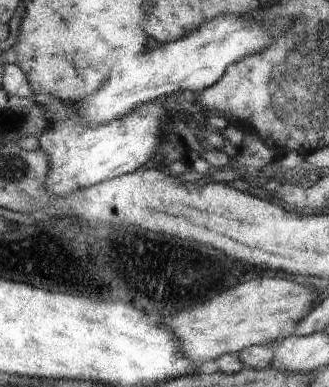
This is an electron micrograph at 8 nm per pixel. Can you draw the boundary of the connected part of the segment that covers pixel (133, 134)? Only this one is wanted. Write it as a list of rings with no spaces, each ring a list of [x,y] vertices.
[[[47,92],[32,93],[33,100],[43,106],[43,112],[47,112],[51,118],[51,126],[39,135],[38,139],[41,150],[49,158],[49,176],[45,180],[47,192],[55,194],[58,198],[77,192],[81,188],[97,185],[107,178],[135,172],[153,156],[153,150],[157,150],[159,146],[161,118],[165,114],[161,104],[147,102],[147,106],[140,105],[138,109],[121,118],[91,124],[91,128],[87,128],[87,124],[81,122],[69,102],[59,100]]]

